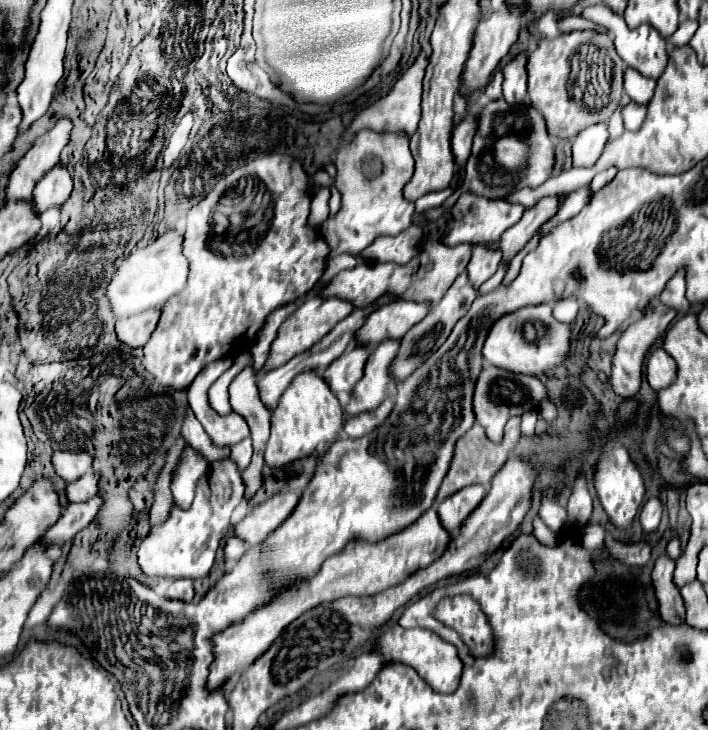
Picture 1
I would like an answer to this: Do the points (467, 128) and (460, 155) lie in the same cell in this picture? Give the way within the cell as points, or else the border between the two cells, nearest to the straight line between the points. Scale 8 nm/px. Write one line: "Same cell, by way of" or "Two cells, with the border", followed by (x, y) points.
Same cell, by way of (458, 143)

